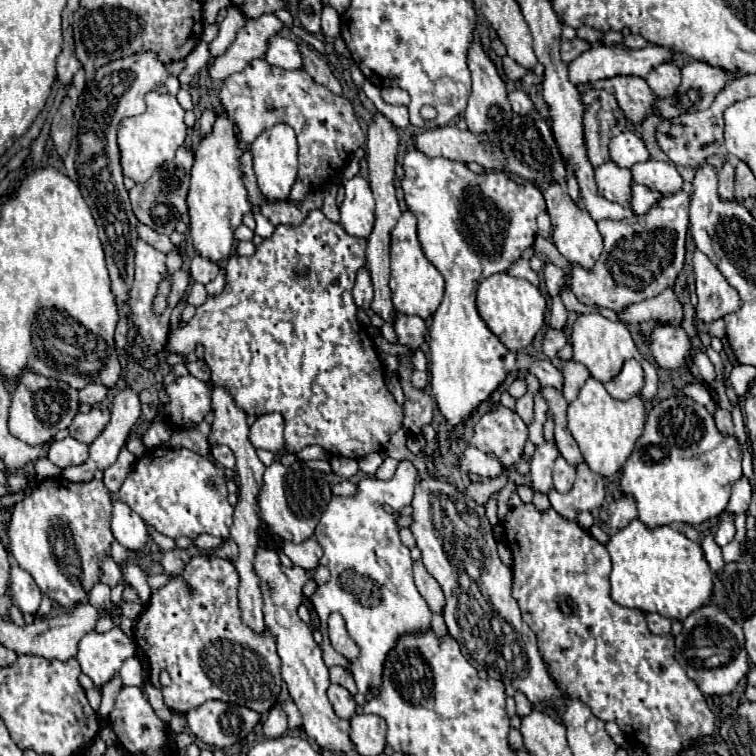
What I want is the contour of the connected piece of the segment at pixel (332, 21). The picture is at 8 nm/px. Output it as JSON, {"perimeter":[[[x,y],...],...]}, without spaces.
{"perimeter":[[[323,6],[321,26],[323,26],[323,34],[325,34],[327,38],[335,38],[335,36],[339,36],[341,20],[339,20],[339,14],[337,14],[331,6]]]}

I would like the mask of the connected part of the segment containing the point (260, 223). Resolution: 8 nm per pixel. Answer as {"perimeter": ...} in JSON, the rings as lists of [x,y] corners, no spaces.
{"perimeter":[[[255,212],[253,216],[255,216],[255,220],[257,220],[257,228],[255,228],[255,234],[259,234],[261,238],[269,238],[269,236],[273,234],[275,226],[273,226],[273,224],[269,224],[269,220],[265,220],[265,218],[263,218],[259,212]]]}

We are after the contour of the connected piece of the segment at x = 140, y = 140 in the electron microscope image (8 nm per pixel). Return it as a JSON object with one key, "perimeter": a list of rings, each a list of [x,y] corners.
{"perimeter":[[[153,90],[145,96],[145,104],[147,104],[147,110],[143,114],[123,118],[117,130],[117,144],[121,152],[123,174],[137,184],[147,182],[159,164],[163,164],[165,160],[173,160],[177,148],[183,146],[187,136],[187,126],[183,122],[185,110],[179,106],[175,96],[171,94],[161,96]]]}

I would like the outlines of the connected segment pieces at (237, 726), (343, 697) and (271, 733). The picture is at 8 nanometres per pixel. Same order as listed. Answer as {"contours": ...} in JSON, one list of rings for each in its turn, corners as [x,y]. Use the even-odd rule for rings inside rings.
{"contours":[[[[209,700],[201,708],[185,714],[191,732],[205,744],[215,748],[227,748],[241,742],[261,716],[245,706]]],[[[331,684],[327,694],[329,694],[329,700],[331,700],[331,704],[333,704],[337,716],[349,720],[349,718],[355,714],[357,704],[355,704],[353,696],[351,696],[343,686],[339,686],[339,684]]],[[[279,706],[279,708],[273,708],[269,714],[267,714],[267,718],[265,718],[265,722],[263,722],[263,734],[267,736],[267,738],[279,738],[279,736],[283,736],[283,734],[287,734],[287,714],[285,714],[285,710]]]]}

